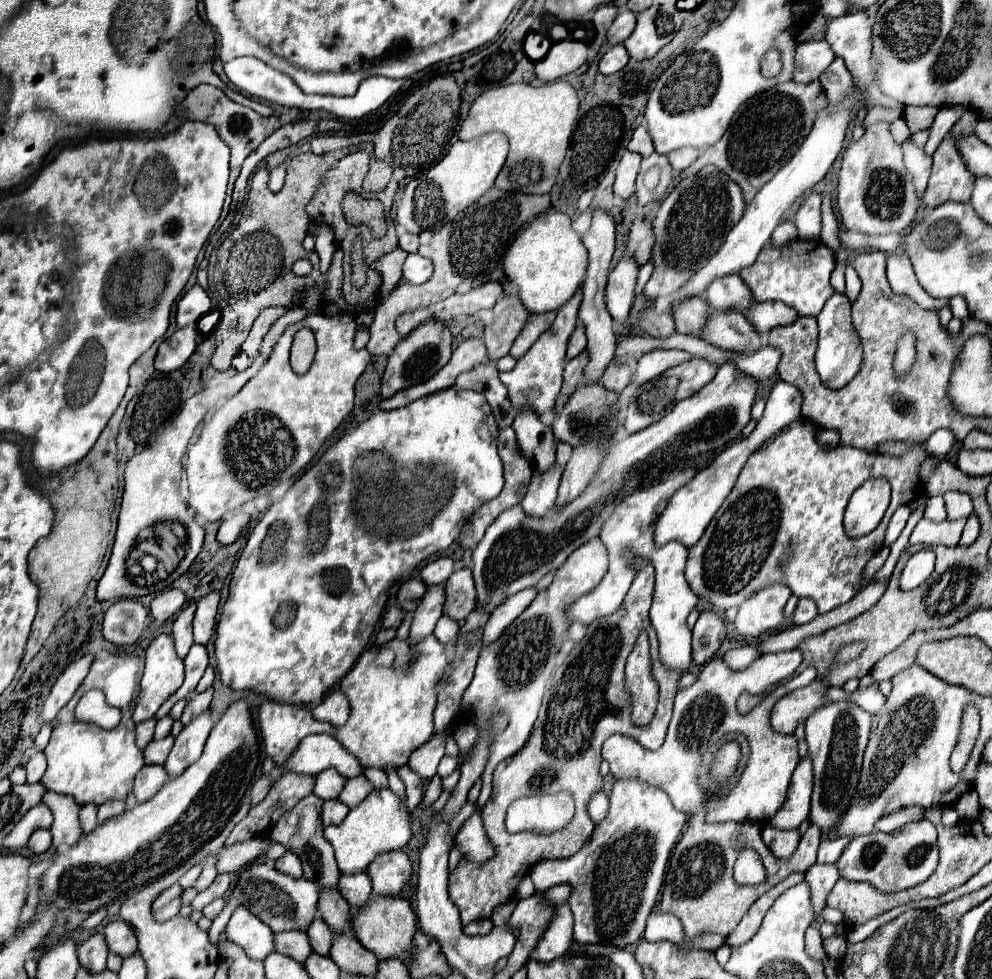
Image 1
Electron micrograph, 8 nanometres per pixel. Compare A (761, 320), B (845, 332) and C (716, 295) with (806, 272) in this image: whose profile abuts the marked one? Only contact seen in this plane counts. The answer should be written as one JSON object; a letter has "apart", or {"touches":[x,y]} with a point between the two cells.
{"A":{"touches":[781,302]},"B":{"touches":[824,303]},"C":{"touches":[748,287]}}

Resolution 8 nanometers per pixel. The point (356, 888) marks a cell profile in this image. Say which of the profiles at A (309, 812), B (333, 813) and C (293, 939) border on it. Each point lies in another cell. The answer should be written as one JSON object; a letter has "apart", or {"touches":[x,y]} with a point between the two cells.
{"A":{"touches":[338,882]},"B":"apart","C":"apart"}

